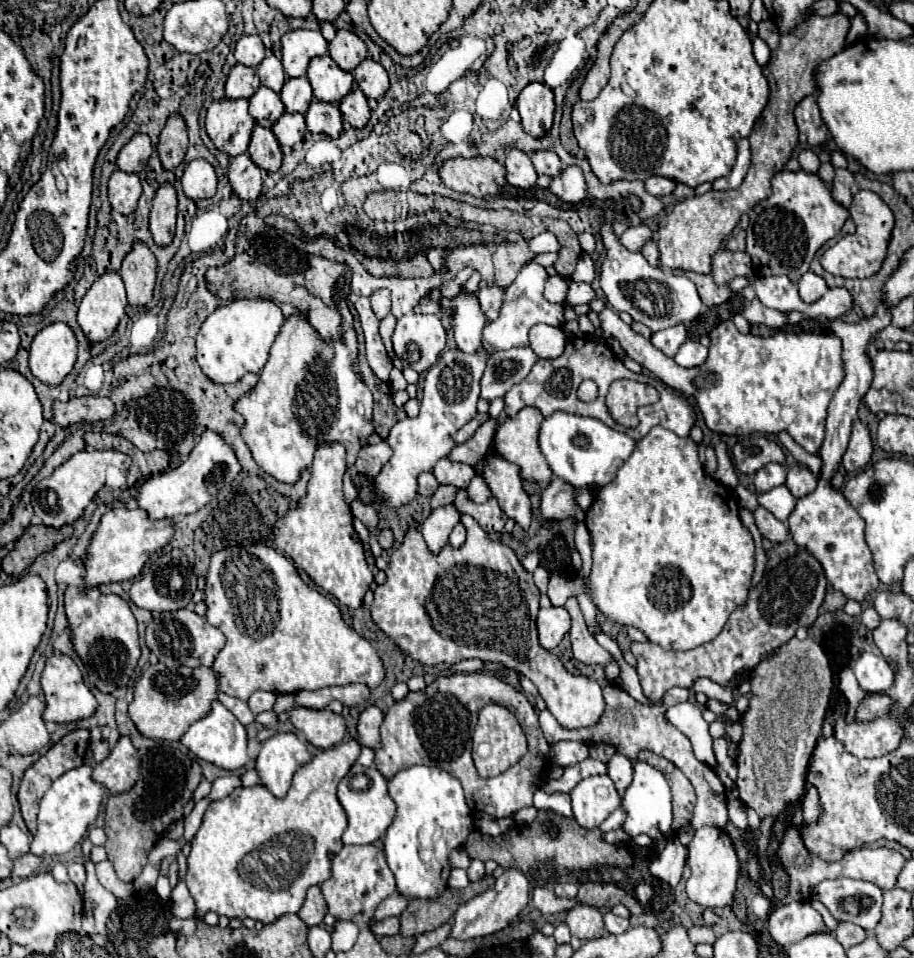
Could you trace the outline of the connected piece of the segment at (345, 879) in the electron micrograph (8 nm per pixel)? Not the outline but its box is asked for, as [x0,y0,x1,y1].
[322,844,394,926]

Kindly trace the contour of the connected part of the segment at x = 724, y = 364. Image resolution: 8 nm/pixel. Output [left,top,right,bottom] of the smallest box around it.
[600,308,844,452]

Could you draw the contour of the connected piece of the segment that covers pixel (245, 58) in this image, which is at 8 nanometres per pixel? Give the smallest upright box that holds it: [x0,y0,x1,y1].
[234,36,266,68]

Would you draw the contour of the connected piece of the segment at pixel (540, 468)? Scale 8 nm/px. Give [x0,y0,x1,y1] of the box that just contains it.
[494,408,552,486]

